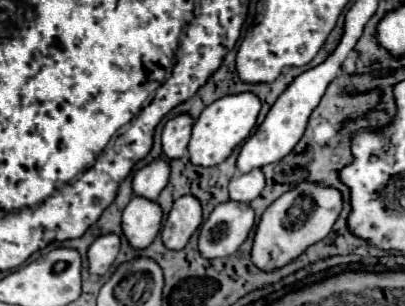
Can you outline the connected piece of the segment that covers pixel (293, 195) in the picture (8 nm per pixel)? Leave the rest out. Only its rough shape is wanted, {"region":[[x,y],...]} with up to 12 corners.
{"region":[[301,181],[263,213],[251,259],[273,271],[327,237],[341,191]]}

